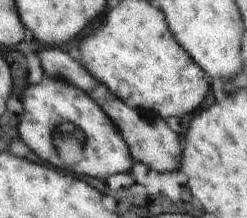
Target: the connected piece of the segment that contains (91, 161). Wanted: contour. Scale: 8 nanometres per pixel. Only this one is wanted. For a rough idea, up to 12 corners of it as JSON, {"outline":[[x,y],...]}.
{"outline":[[82,89],[23,90],[22,141],[76,175],[130,173],[118,128]]}

